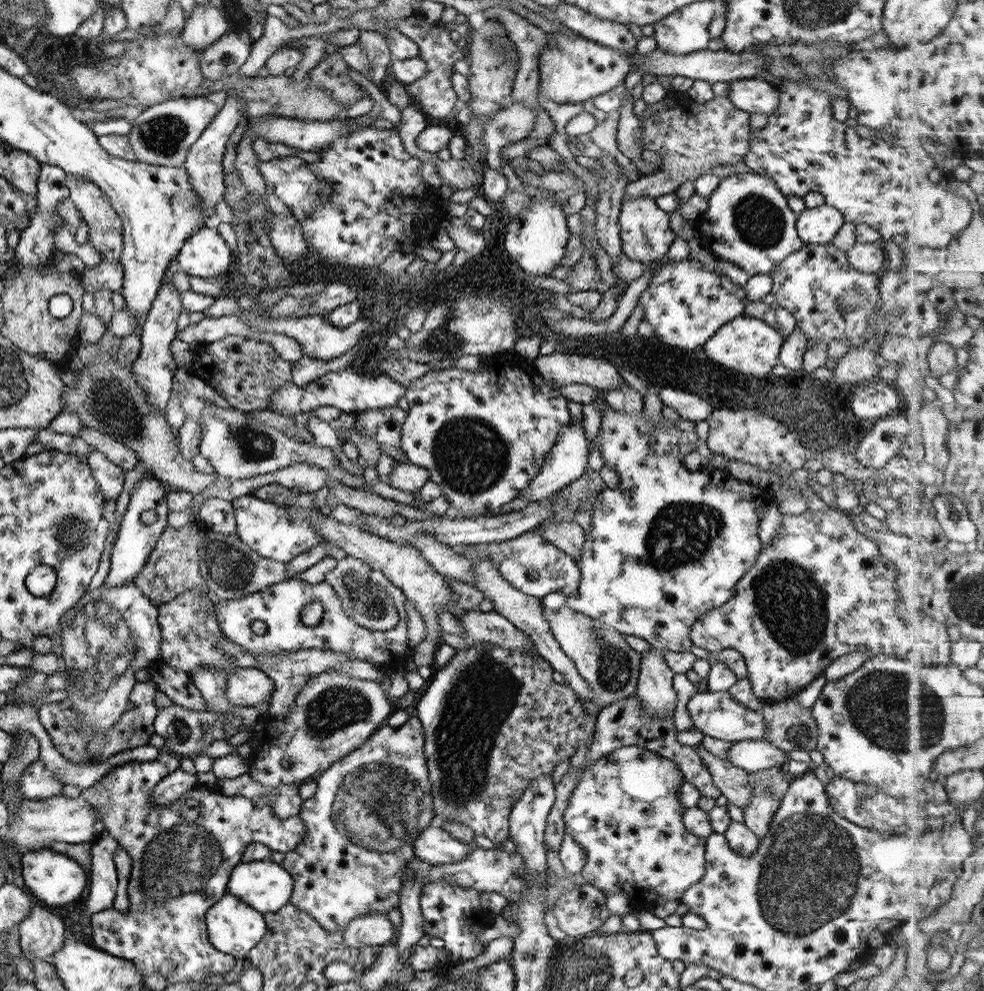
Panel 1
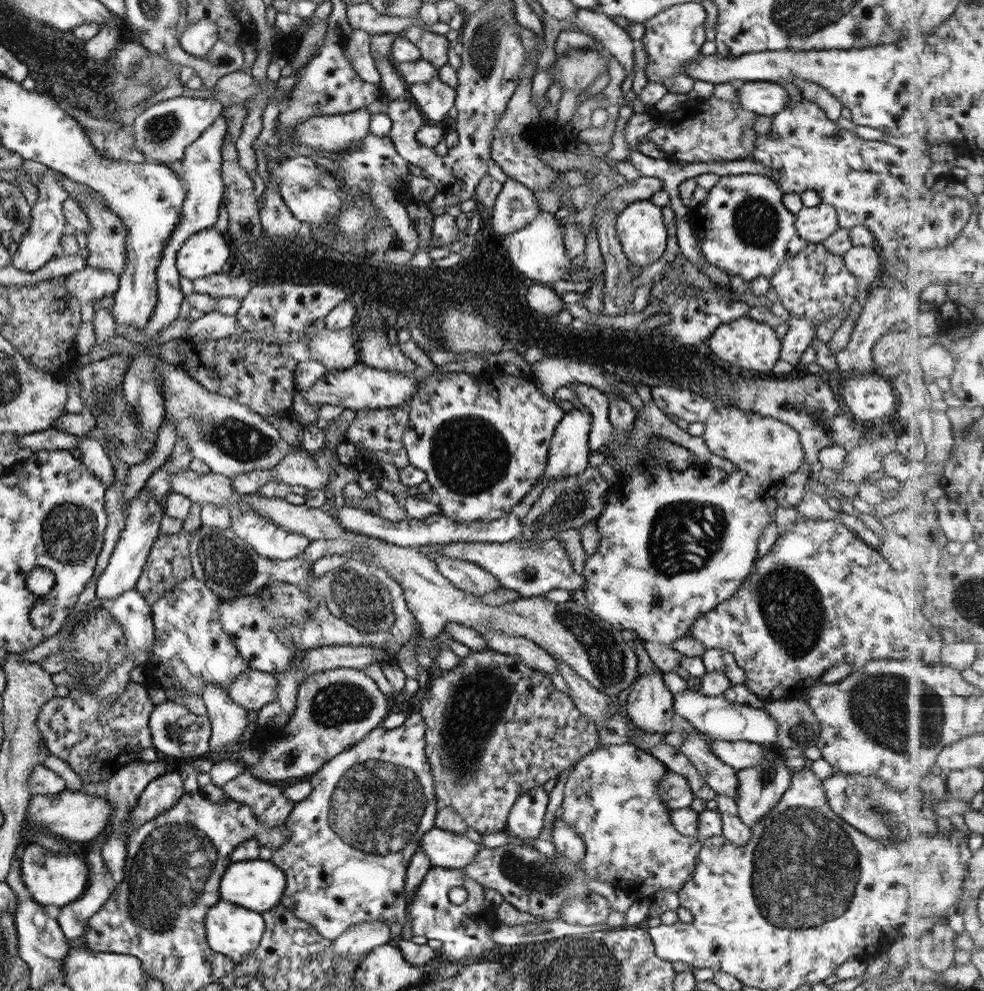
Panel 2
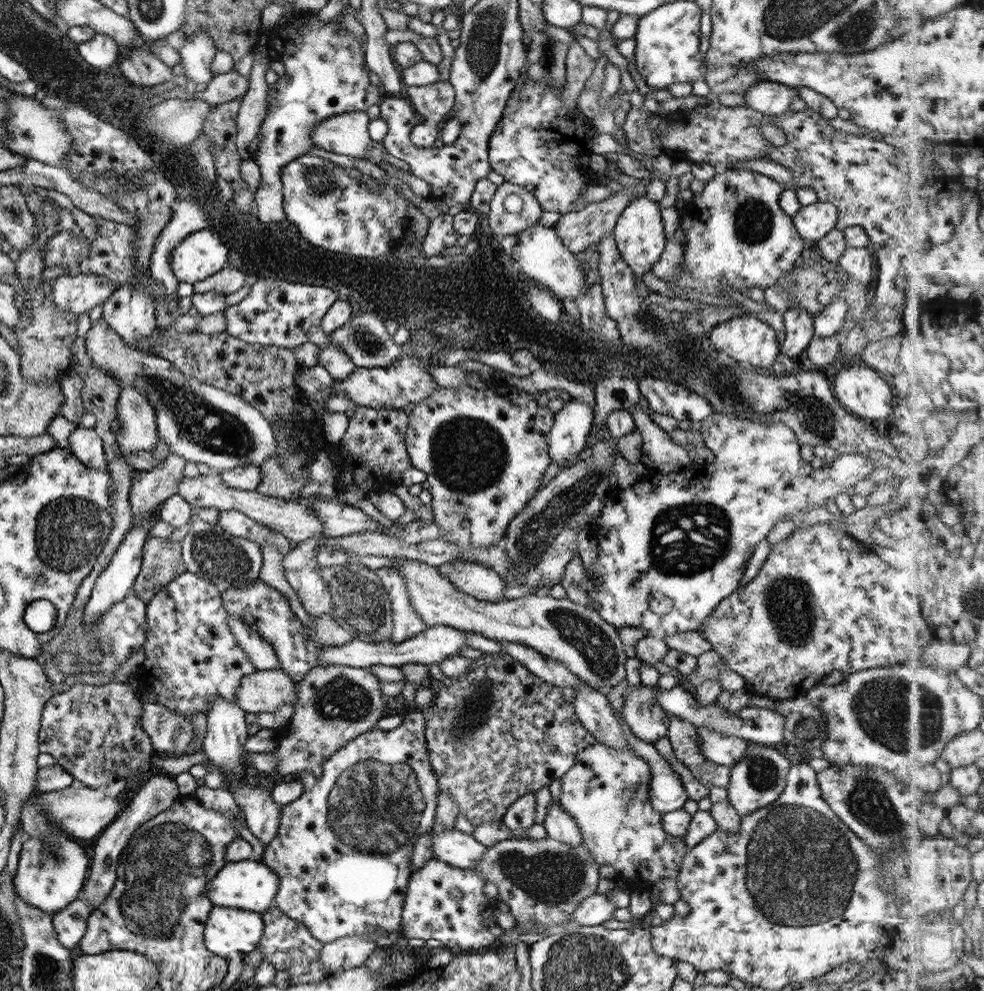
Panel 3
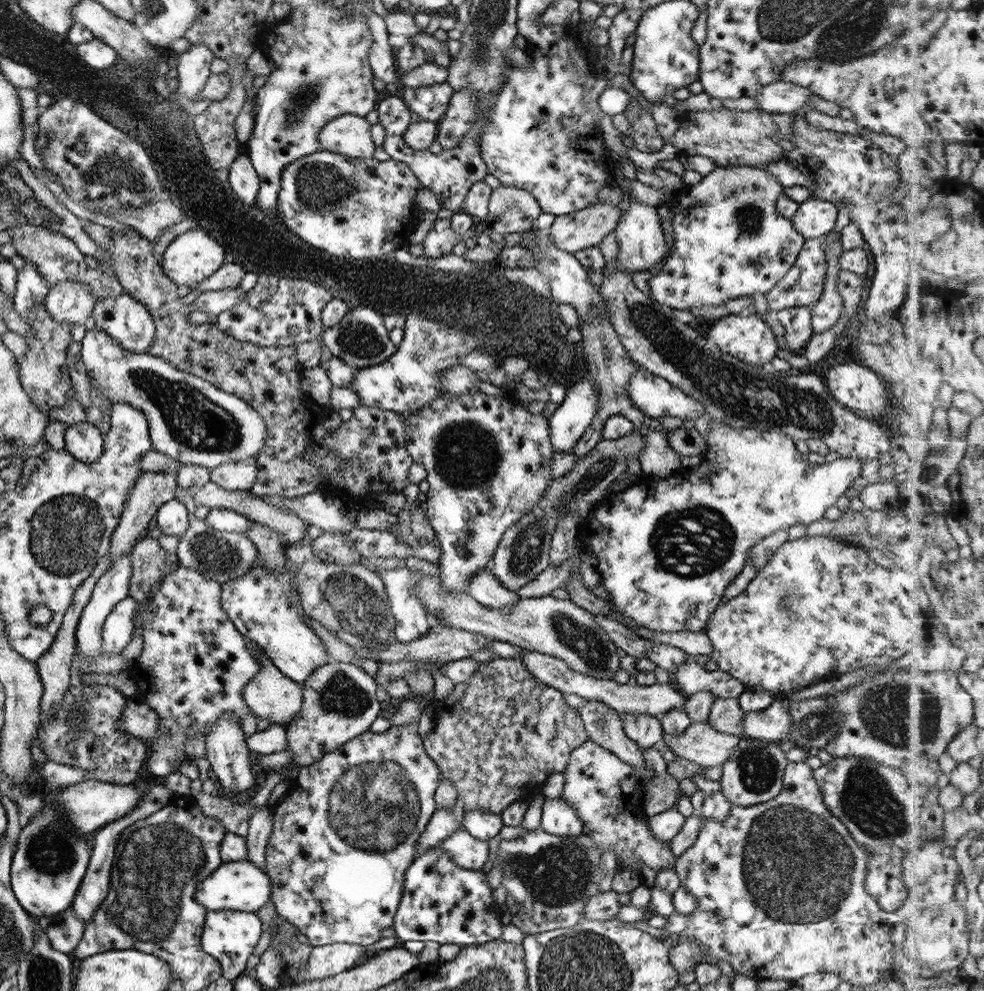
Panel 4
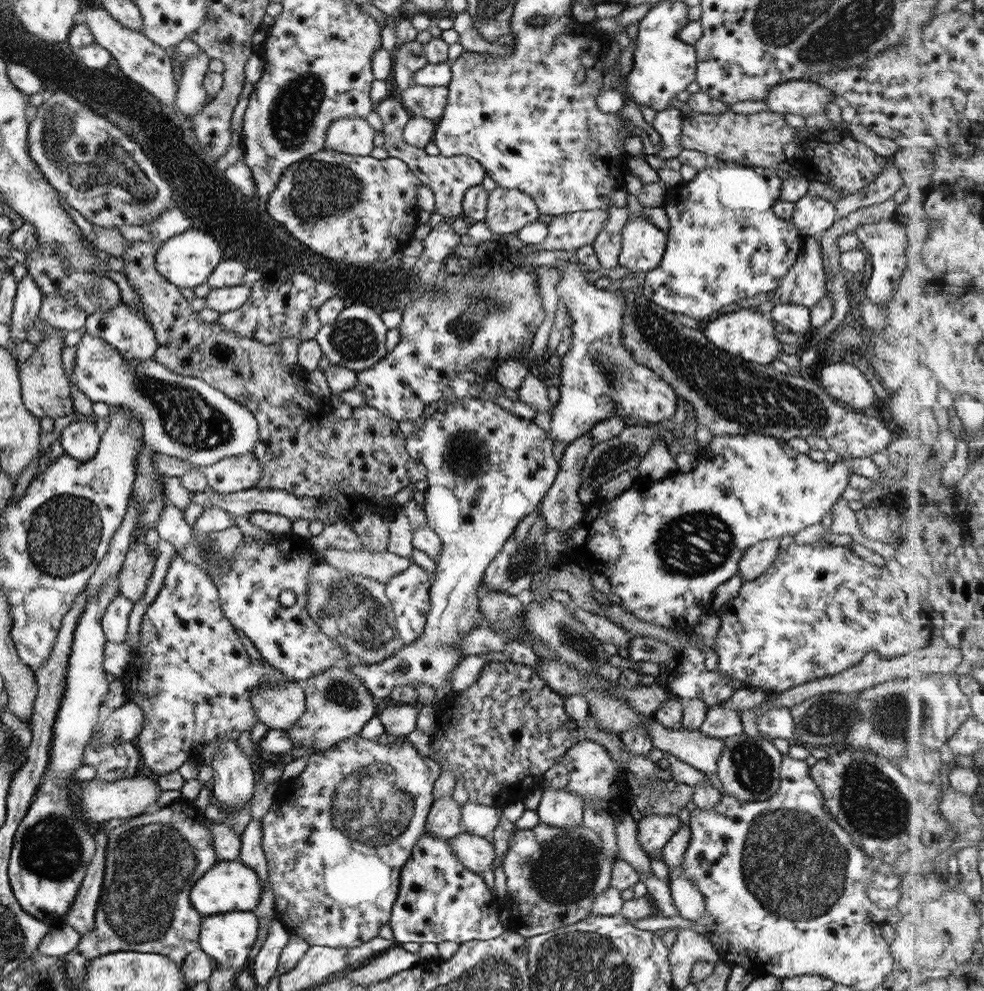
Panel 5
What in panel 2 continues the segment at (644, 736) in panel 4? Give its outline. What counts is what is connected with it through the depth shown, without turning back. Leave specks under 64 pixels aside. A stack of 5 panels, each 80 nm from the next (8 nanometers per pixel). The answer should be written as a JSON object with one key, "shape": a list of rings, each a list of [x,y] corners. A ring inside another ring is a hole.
{"shape":[[[658,670],[650,675],[639,675],[623,695],[623,705],[628,713],[628,719],[643,733],[667,734],[674,729],[671,721],[674,714],[671,708],[673,694],[663,685],[662,674],[663,672]]]}

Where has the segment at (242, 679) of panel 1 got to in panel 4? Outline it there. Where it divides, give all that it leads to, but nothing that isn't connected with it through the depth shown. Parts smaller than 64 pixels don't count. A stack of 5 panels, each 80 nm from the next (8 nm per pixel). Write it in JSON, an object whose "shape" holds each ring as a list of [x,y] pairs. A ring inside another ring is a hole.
{"shape":[[[259,646],[251,647],[256,659],[259,661],[257,674],[242,688],[242,699],[246,707],[259,719],[268,720],[270,725],[289,723],[301,710],[302,692],[300,683],[293,682],[283,676],[276,666],[263,654]]]}

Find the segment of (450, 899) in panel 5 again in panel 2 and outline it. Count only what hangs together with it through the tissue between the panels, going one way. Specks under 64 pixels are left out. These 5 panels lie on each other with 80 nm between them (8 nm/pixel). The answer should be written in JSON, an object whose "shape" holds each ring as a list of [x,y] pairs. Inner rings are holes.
{"shape":[[[430,867],[423,876],[421,884],[410,896],[406,906],[406,916],[410,918],[410,931],[413,937],[422,936],[431,940],[439,940],[442,945],[438,954],[447,962],[463,962],[484,956],[494,945],[490,932],[493,928],[487,926],[483,918],[484,889],[461,876],[461,869]],[[455,887],[461,887],[467,892],[465,901],[455,905],[447,899],[447,892]]]}

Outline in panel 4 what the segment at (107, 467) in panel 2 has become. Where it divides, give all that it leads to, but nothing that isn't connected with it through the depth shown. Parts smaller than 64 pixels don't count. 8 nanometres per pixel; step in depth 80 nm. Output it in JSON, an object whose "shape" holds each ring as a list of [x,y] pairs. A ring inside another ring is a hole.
{"shape":[[[76,422],[64,430],[64,450],[82,464],[94,463],[102,451],[102,436],[91,423]]]}

